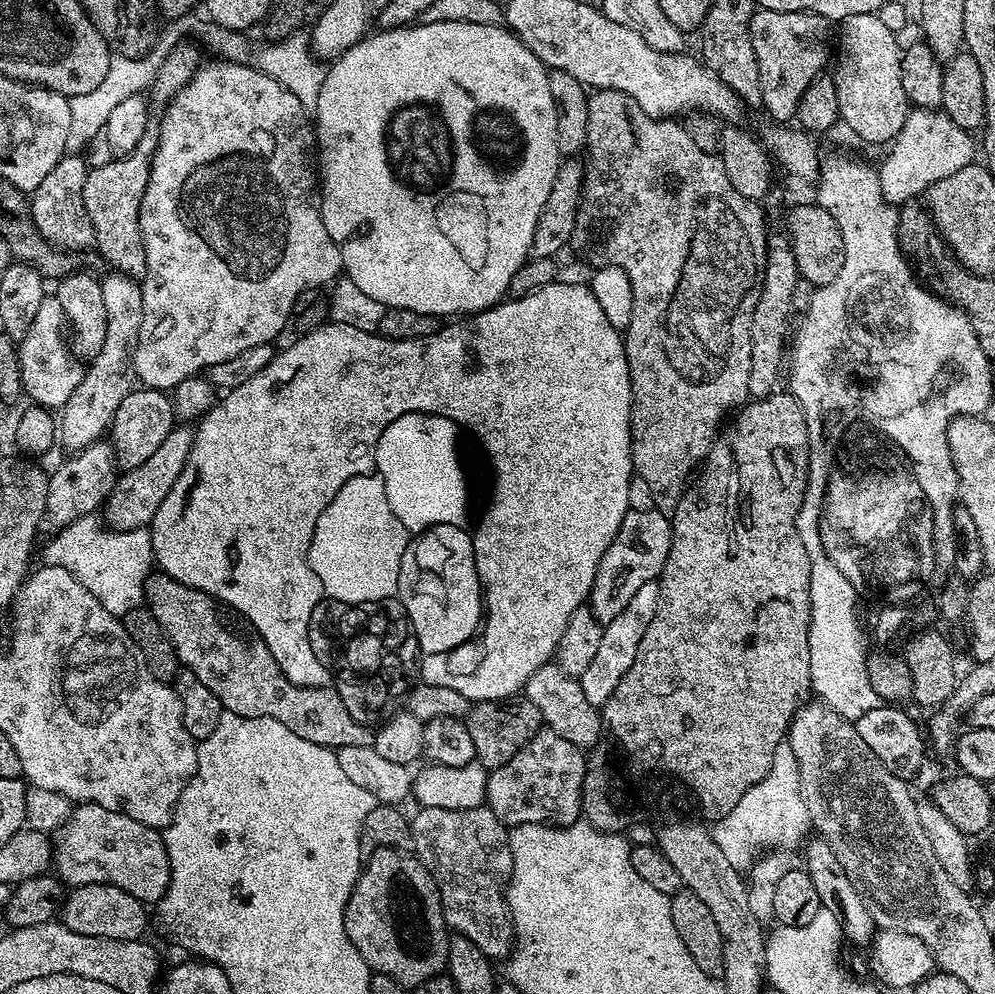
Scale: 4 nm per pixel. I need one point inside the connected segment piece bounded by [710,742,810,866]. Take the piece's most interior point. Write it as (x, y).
(772, 814)

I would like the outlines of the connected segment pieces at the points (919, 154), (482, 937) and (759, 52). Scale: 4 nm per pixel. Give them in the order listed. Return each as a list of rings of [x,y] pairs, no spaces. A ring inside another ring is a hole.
[[[913,107],[909,111],[902,126],[901,132],[896,136],[896,172],[880,172],[880,185],[882,194],[897,206],[905,204],[907,200],[923,197],[934,182],[942,182],[942,178],[950,174],[958,174],[962,166],[973,163],[978,148],[972,145],[973,133],[969,129],[958,126],[942,110],[935,108]]]
[[[486,806],[460,810],[421,807],[418,812],[420,813],[418,813],[416,817],[413,815],[410,820],[412,826],[411,847],[414,849],[416,859],[423,862],[426,866],[426,870],[432,875],[434,882],[438,886],[440,901],[444,907],[444,921],[447,922],[449,929],[451,929],[455,935],[470,938],[470,942],[474,942],[474,946],[478,946],[478,950],[482,950],[482,954],[486,954],[489,960],[499,962],[501,959],[500,961],[503,961],[514,947],[514,929],[512,927],[512,916],[508,912],[508,898],[506,895],[508,879],[512,877],[512,847],[508,841],[510,835],[509,829]]]
[[[757,7],[750,18],[750,42],[754,42],[754,58],[758,58],[758,74],[762,82],[763,111],[768,111],[776,122],[788,122],[798,110],[798,102],[802,102],[802,94],[806,94],[806,86],[814,82],[825,71],[834,52],[834,40],[828,37],[830,21],[813,12],[787,12],[786,10],[766,10]]]

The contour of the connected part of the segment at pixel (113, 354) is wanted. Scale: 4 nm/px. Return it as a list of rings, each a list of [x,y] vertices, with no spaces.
[[[115,270],[107,274],[109,276],[105,275],[100,281],[102,299],[106,302],[106,342],[102,342],[102,350],[98,350],[96,357],[87,365],[84,377],[58,416],[58,436],[62,442],[64,439],[64,448],[68,454],[75,454],[97,443],[112,426],[115,411],[122,400],[134,389],[132,349],[140,340],[144,313],[142,287],[133,277],[124,276]]]

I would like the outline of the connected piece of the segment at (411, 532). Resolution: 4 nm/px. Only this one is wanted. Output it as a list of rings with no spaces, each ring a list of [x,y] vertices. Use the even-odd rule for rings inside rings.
[[[408,416],[398,420],[380,444],[380,466],[388,484],[392,508],[400,514],[406,534],[408,550],[438,528],[454,528],[472,536],[472,528],[478,526],[478,472],[480,472],[480,448],[448,448],[444,456],[436,456],[436,436],[428,432],[431,424],[440,424],[441,416]]]

